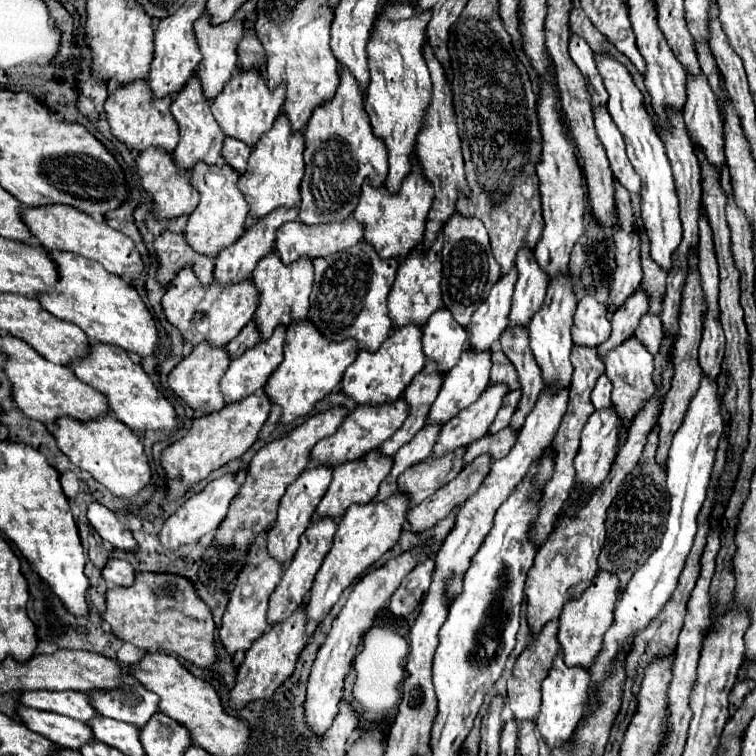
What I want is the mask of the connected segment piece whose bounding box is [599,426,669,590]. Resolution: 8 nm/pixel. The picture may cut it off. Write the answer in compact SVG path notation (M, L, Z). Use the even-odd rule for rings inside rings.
M655 426L655 430L651 432L651 438L647 438L641 464L625 478L605 518L607 538L599 554L599 568L611 570L613 574L617 574L621 590L631 580L635 570L643 566L643 562L657 550L663 530L665 530L665 522L667 522L669 494L665 488L665 470L655 462L657 442L659 440L657 440L657 426Z

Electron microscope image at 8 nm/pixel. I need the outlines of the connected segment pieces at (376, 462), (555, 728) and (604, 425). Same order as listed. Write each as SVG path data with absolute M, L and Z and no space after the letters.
M371 450L371 452L367 452L365 456L361 456L357 460L349 460L343 466L337 466L333 470L333 482L331 482L327 494L323 496L323 500L317 506L317 516L341 518L351 504L367 504L367 502L371 502L377 496L381 482L389 476L391 468L393 468L393 458L383 456L377 450Z
M559 652L551 664L547 678L543 680L543 704L537 718L537 730L547 740L549 748L573 734L579 724L579 702L583 702L583 698L587 698L587 670L581 666L567 666L563 652Z
M609 406L609 408L603 408L603 410L595 410L591 414L589 422L583 428L579 454L575 458L575 470L577 470L575 484L577 484L577 490L595 488L597 482L603 482L603 478L607 476L607 470L611 468L611 462L615 460L621 428L623 428L623 420L621 420L619 412L615 410L615 406Z

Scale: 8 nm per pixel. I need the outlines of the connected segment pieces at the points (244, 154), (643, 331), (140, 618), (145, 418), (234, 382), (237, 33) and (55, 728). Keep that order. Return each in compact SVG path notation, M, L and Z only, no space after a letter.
M225 138L223 144L223 158L229 162L229 166L233 166L237 172L245 172L247 168L247 160L251 156L251 146L247 146L245 142L239 142L235 138Z
M645 314L635 330L635 336L647 346L647 350L651 350L651 354L659 352L659 344L663 338L663 326L661 326L661 318L653 316L653 314Z
M139 572L133 586L107 592L103 618L117 638L141 650L173 652L199 668L209 668L219 660L217 644L213 642L211 608L199 598L195 584L185 576Z
M99 342L91 344L89 358L73 362L73 372L79 380L105 394L109 398L113 414L135 434L145 434L149 430L163 434L177 432L179 416L173 404L153 386L141 364L135 362L125 350L119 350L119 346L99 346Z
M283 324L277 326L271 338L257 342L239 358L231 360L229 370L221 380L221 390L227 404L247 398L267 384L269 376L283 362L285 332L287 330Z
M205 12L199 18L199 22L195 24L195 34L199 38L199 48L201 48L201 54L203 54L203 60L197 66L197 74L201 78L201 84L203 84L207 98L213 100L237 70L237 48L239 48L239 42L243 40L243 36L245 36L245 20L235 18L235 20L229 20L229 22L223 22L223 24L213 24L211 14Z
M21 706L19 718L23 720L23 724L27 724L27 728L31 728L37 734L43 734L45 738L51 738L51 742L63 748L81 750L81 746L95 740L93 730L87 724L55 712L43 712L43 710Z

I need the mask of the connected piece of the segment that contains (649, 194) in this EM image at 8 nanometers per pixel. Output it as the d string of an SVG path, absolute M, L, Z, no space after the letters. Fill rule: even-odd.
M595 54L595 64L597 64L597 70L603 78L607 92L609 92L607 110L609 110L613 122L617 124L619 132L623 134L623 140L627 146L627 156L643 182L641 218L643 218L645 230L651 238L651 256L661 268L669 270L671 254L673 254L673 250L677 250L677 246L681 242L681 220L679 220L679 204L677 204L673 174L671 174L669 158L665 154L665 146L657 134L653 118L645 110L643 94L635 86L629 70L611 54Z

